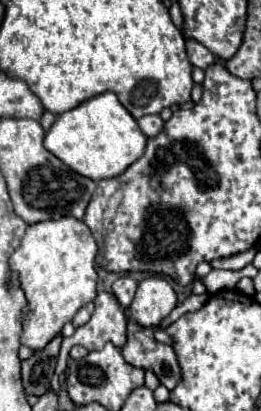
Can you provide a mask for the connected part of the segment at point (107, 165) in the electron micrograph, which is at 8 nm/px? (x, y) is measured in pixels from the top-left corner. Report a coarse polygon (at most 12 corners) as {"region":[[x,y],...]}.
{"region":[[111,91],[61,113],[45,147],[95,183],[147,137]]}

